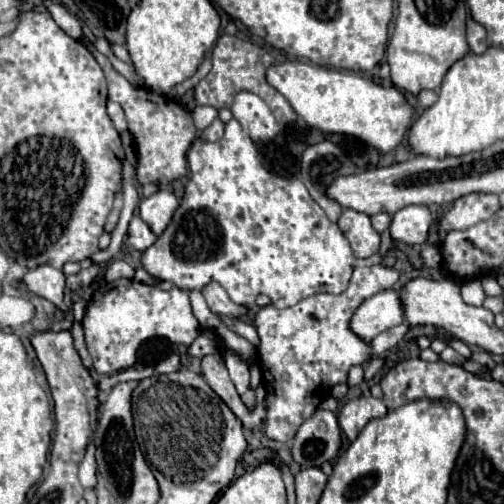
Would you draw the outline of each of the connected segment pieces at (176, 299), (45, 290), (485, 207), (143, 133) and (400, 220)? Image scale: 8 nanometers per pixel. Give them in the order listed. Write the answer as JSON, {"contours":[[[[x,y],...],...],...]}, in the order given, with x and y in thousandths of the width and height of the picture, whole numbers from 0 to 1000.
{"contours":[[[[236,554],[200,565],[200,573],[185,581],[185,593],[177,597],[165,629],[165,657],[185,732],[196,744],[220,744],[264,728],[284,677],[304,669],[327,669],[339,681],[375,685],[391,669],[395,645],[379,621],[371,577],[359,577],[351,569],[319,577],[304,565]]],[[[77,526],[69,534],[58,534],[46,550],[58,577],[65,577],[77,589],[89,589],[93,597],[109,601],[113,609],[125,601],[125,573],[129,573],[129,546],[121,534],[109,534],[101,526]]],[[[931,383],[911,391],[899,411],[879,427],[871,442],[871,486],[887,470],[891,458],[923,458],[950,438],[978,431],[994,415],[990,391],[970,383]]],[[[177,89],[177,101],[188,109],[188,117],[196,121],[208,157],[216,165],[216,196],[232,200],[248,228],[252,228],[252,244],[256,244],[256,260],[268,276],[268,292],[272,292],[272,355],[280,367],[288,363],[339,363],[343,355],[359,351],[371,343],[371,300],[387,280],[391,256],[383,248],[379,224],[371,216],[363,216],[359,208],[351,208],[347,200],[331,196],[327,188],[312,188],[300,185],[284,173],[264,173],[240,145],[232,145],[224,137],[224,129],[216,125],[216,117],[200,105],[192,105],[192,97],[185,89]]],[[[812,407],[780,427],[776,470],[808,486],[839,486],[859,446],[859,427],[843,407]]]]}

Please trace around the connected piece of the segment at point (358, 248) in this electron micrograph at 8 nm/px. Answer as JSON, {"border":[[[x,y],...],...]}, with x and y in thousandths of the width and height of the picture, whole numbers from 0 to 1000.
{"border":[[[685,415],[669,438],[681,466],[692,474],[696,494],[708,510],[736,510],[752,498],[752,462],[740,454],[732,427]]]}

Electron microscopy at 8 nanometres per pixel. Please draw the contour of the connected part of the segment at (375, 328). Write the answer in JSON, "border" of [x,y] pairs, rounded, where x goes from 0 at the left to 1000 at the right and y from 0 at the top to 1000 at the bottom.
{"border":[[[764,573],[724,593],[696,629],[696,657],[724,681],[736,681],[752,661],[772,649],[804,641],[800,609],[792,605],[792,581]]]}

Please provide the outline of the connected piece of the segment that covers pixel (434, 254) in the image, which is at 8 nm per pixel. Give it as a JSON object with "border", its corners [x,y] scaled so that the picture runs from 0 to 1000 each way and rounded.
{"border":[[[839,486],[833,508],[839,514],[839,530],[851,534],[875,530],[875,502],[863,486]]]}

